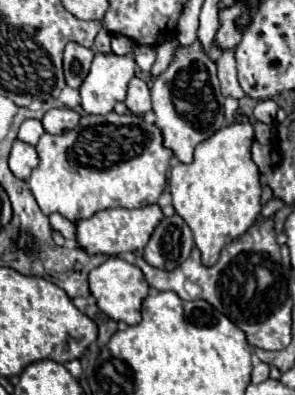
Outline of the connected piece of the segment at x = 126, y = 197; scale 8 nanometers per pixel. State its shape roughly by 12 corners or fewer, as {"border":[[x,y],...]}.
{"border":[[138,114],[42,134],[28,178],[76,222],[156,204],[170,158]]}

